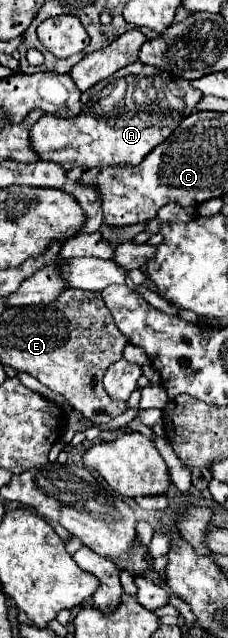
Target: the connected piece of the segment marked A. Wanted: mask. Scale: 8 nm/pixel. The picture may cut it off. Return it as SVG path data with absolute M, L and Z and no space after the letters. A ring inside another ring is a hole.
M133 62L83 92L81 112L77 116L59 118L45 114L37 120L31 128L29 144L39 160L61 164L65 172L97 166L137 166L179 126L185 116L189 116L189 112L193 112L201 96L203 94L195 90L189 80ZM119 106L129 106L129 112L121 112Z

